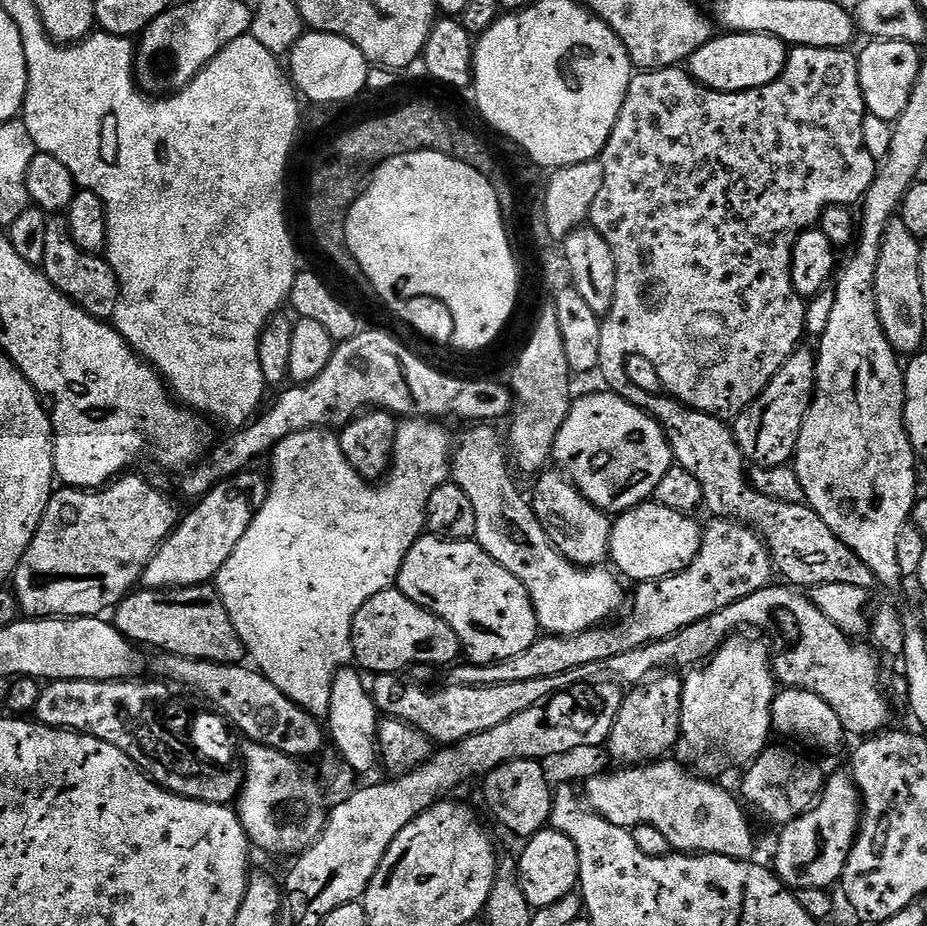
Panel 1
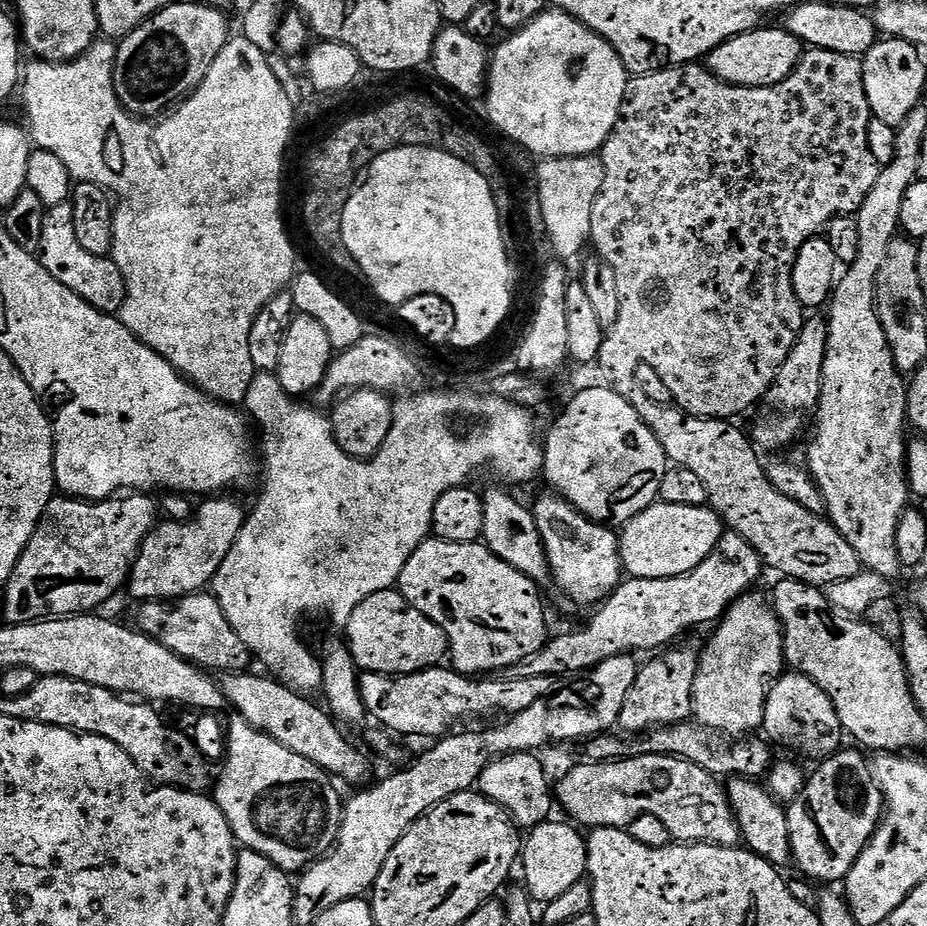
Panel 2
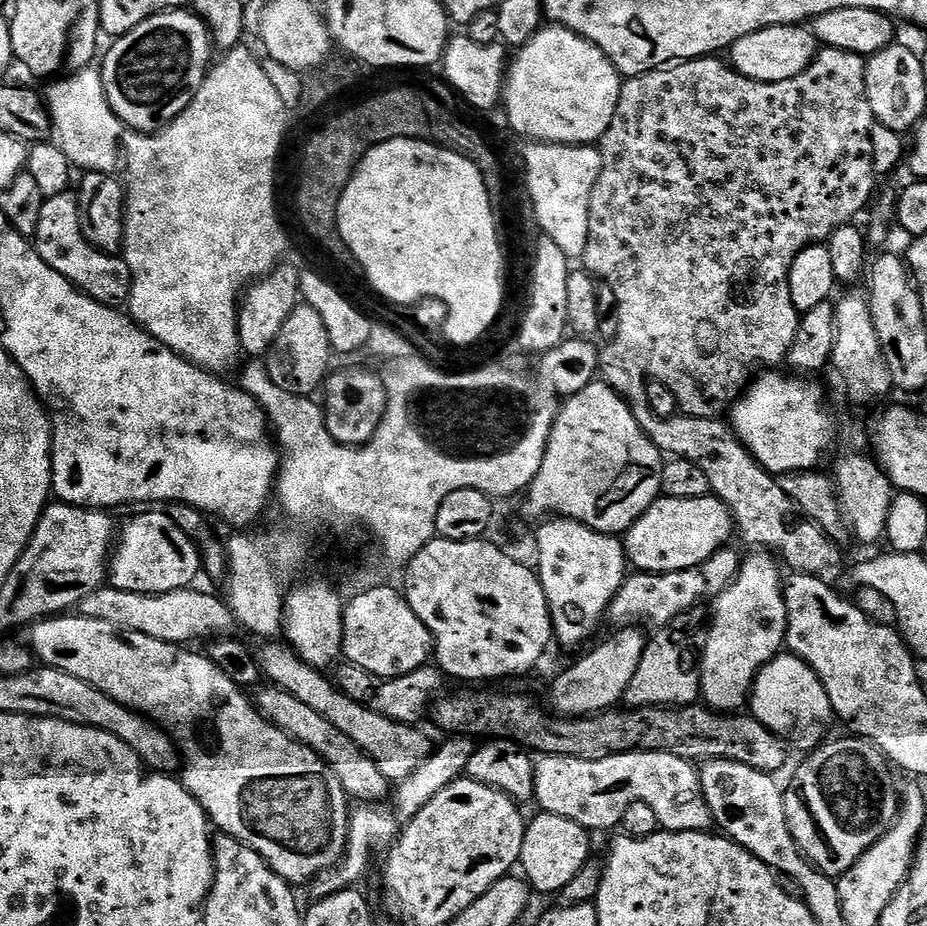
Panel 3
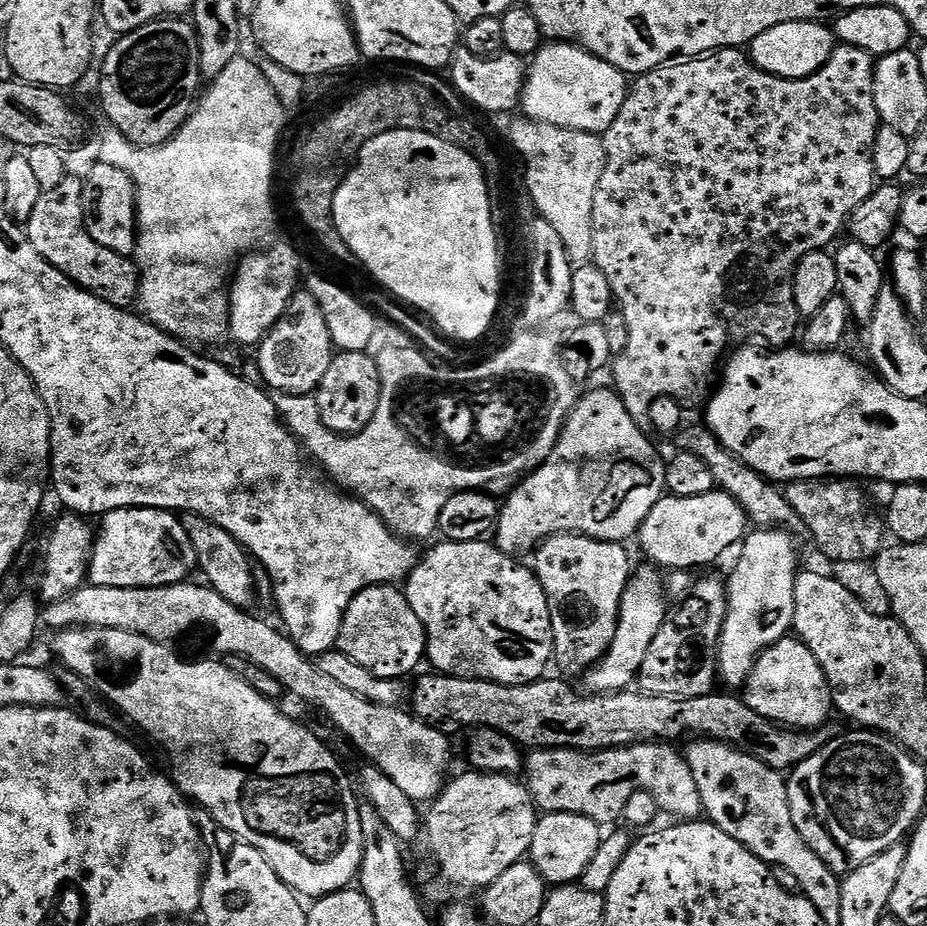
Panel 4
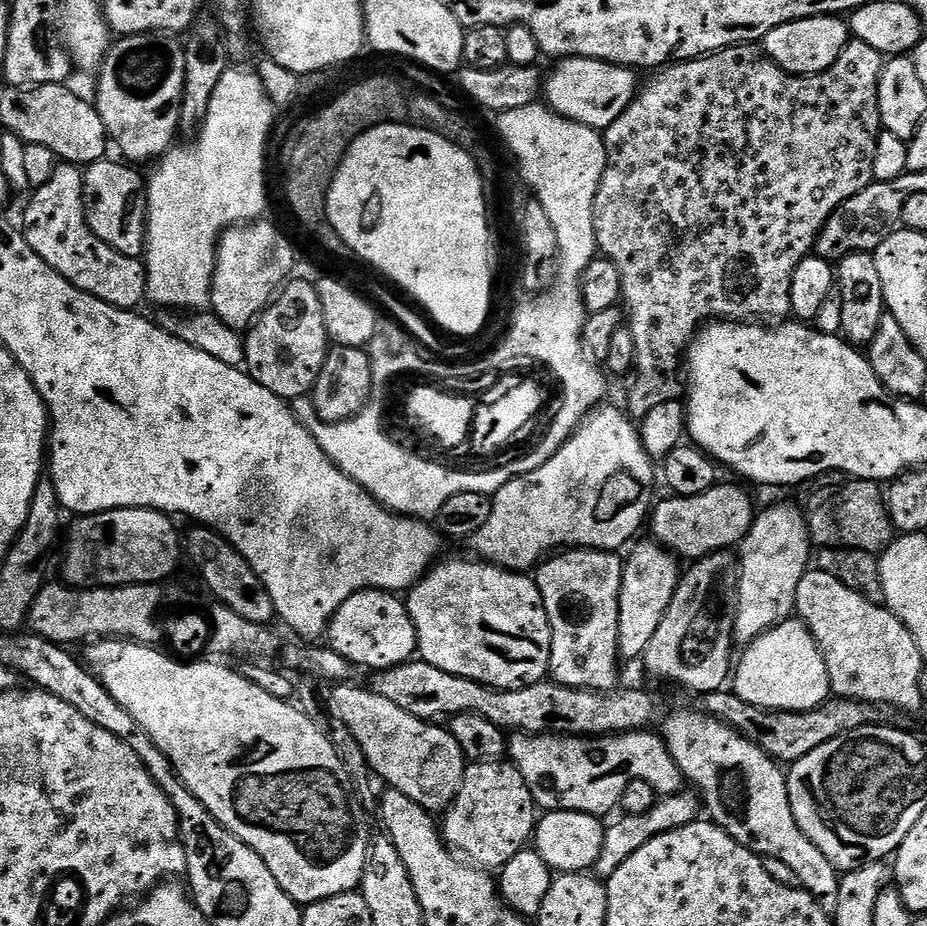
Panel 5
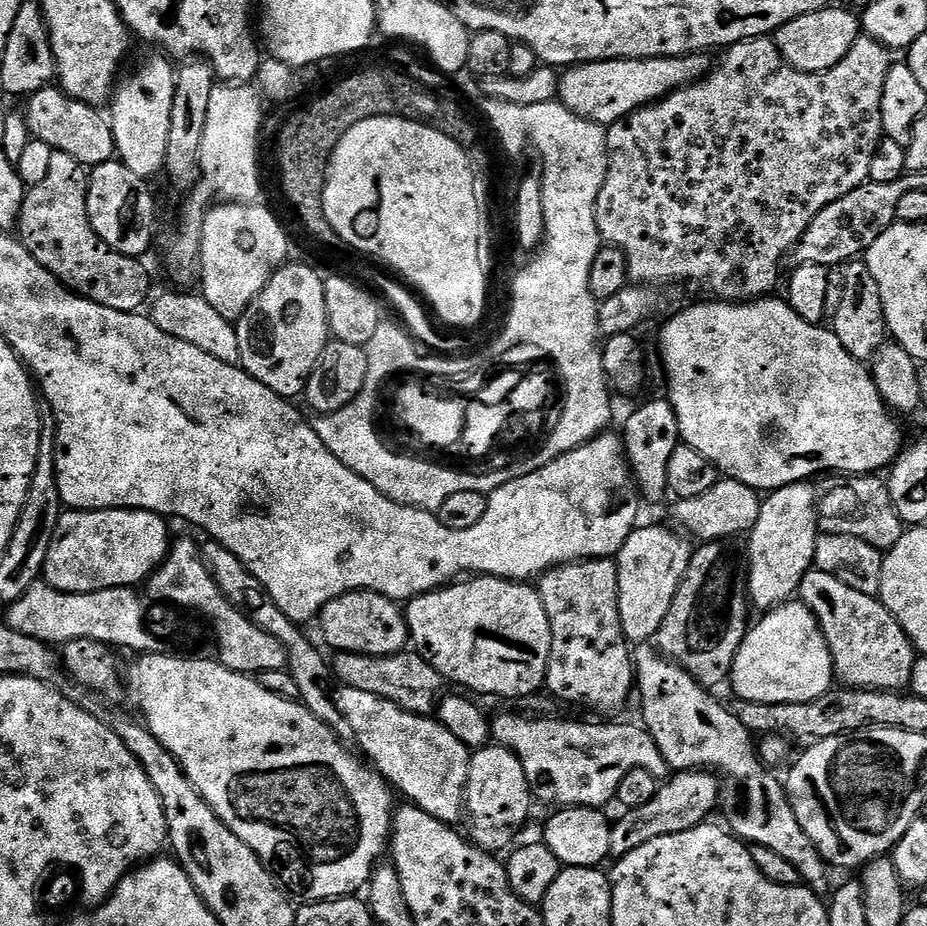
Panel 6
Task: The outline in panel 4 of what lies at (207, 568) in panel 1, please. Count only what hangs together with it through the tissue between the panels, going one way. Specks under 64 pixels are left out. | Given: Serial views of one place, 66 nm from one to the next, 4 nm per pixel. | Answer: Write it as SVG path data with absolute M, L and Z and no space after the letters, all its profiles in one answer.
M119 508L105 512L99 524L92 542L92 557L88 560L88 584L161 588L183 584L191 572L197 571L194 548L177 513L166 508Z

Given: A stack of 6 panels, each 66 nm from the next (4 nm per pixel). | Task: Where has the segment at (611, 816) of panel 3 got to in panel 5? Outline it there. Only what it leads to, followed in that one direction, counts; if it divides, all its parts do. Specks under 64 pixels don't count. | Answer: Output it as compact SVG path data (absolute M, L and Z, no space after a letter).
M641 730L639 732L621 732L618 736L553 736L551 734L512 734L507 737L508 750L507 755L510 757L511 763L516 765L516 769L522 774L522 778L526 778L526 786L530 790L530 794L534 798L537 809L544 812L581 812L582 814L590 814L601 818L607 817L607 812L616 812L620 806L622 798L622 790L626 790L626 786L630 786L630 782L641 780L642 782L650 782L650 786L654 786L657 797L674 796L677 792L685 787L686 781L683 774L678 770L678 766L674 762L674 758L670 758L668 747L664 744L663 735L652 733L652 730Z

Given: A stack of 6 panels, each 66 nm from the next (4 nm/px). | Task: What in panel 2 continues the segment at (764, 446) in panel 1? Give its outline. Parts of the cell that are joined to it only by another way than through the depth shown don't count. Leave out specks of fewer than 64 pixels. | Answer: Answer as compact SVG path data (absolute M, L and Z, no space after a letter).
M812 314L805 319L798 338L794 338L794 346L786 358L786 362L778 370L772 389L768 391L766 405L772 413L764 420L764 428L756 432L755 439L766 447L780 448L788 444L800 432L804 424L804 415L811 413L820 402L822 390L822 370L826 362L826 346L828 345L828 321L823 315Z

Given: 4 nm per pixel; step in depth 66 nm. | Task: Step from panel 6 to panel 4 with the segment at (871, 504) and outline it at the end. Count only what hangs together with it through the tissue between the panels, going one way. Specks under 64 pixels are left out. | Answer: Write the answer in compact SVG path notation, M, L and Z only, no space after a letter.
M832 478L827 482L793 480L783 485L786 502L796 512L797 521L808 527L816 548L828 562L875 561L885 547L886 528L868 509L868 500L859 483L844 478Z

